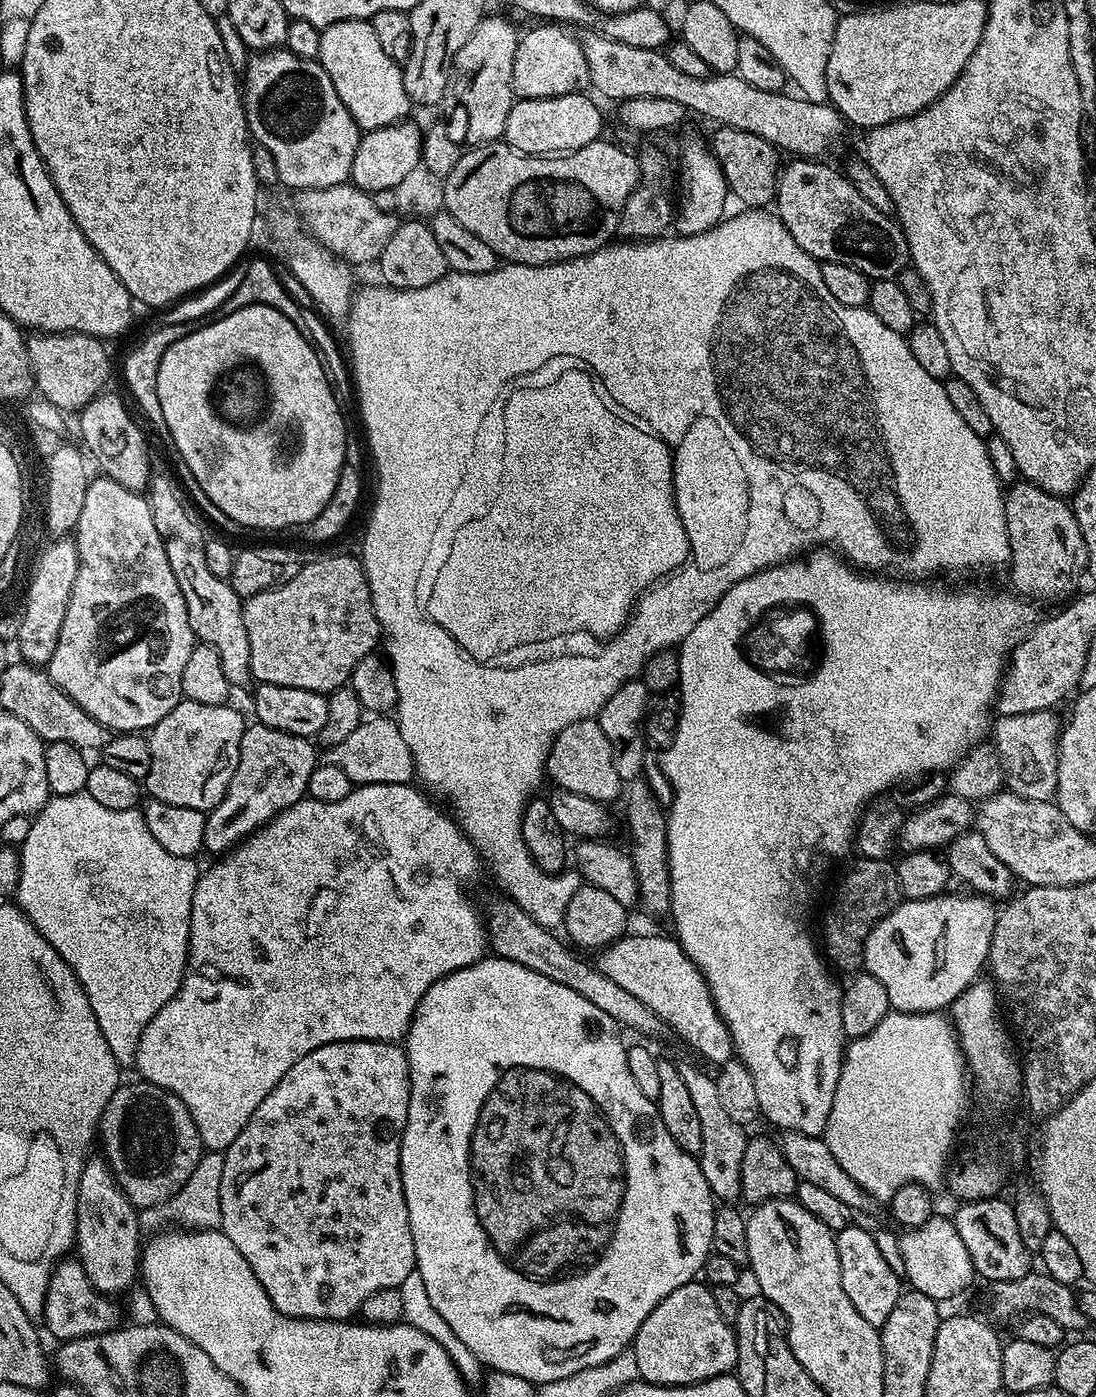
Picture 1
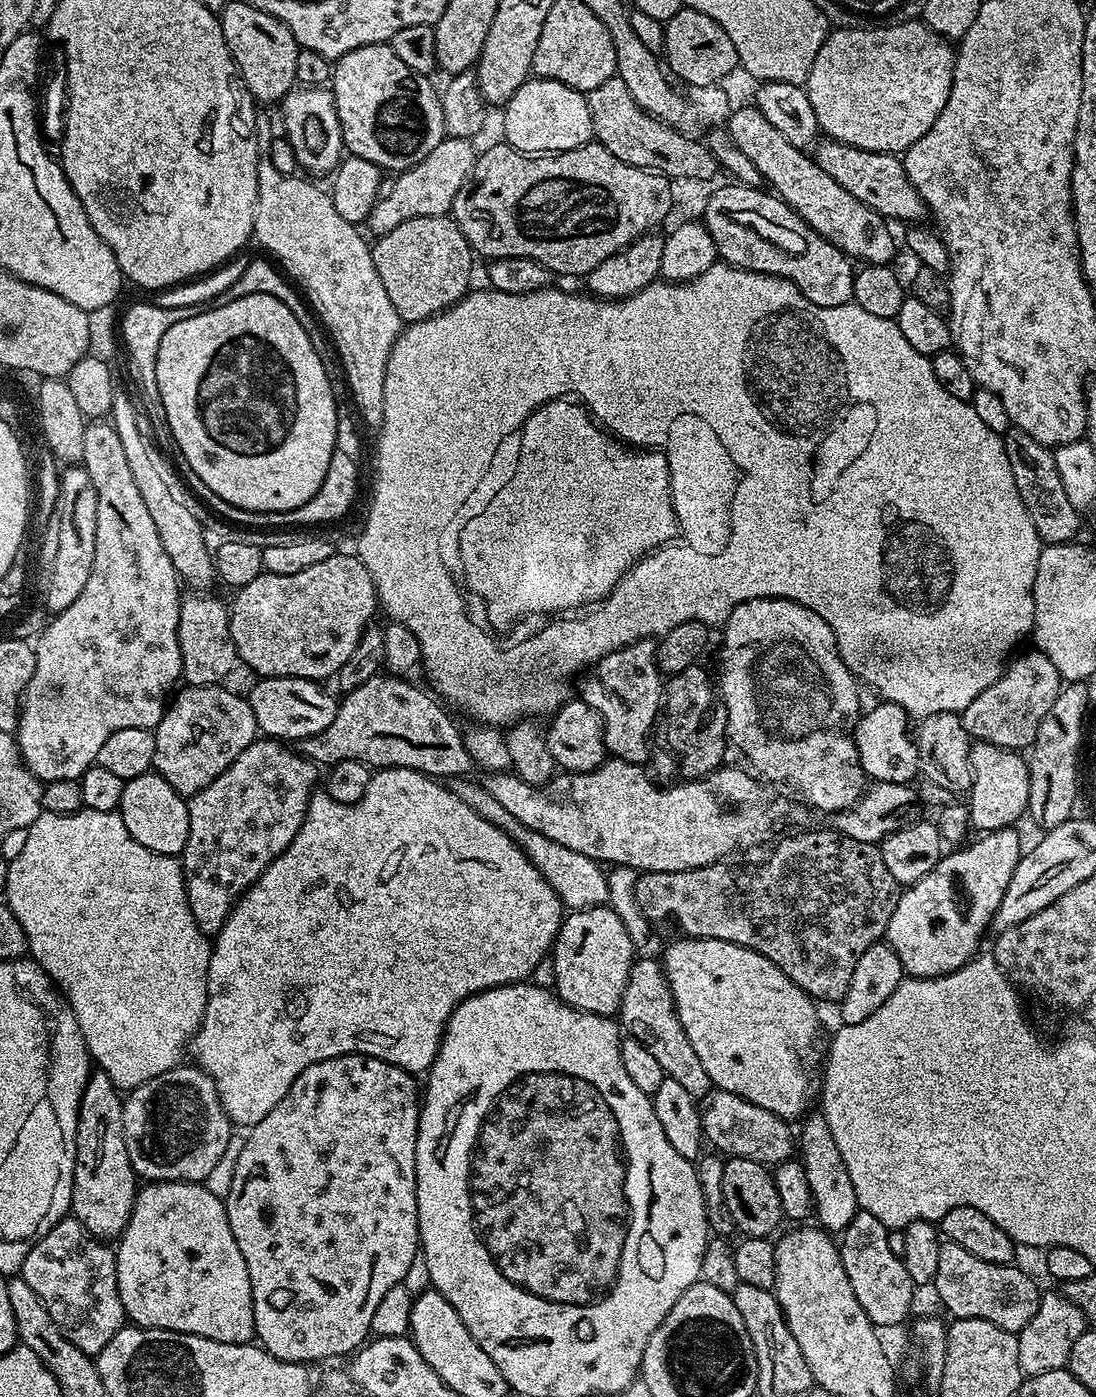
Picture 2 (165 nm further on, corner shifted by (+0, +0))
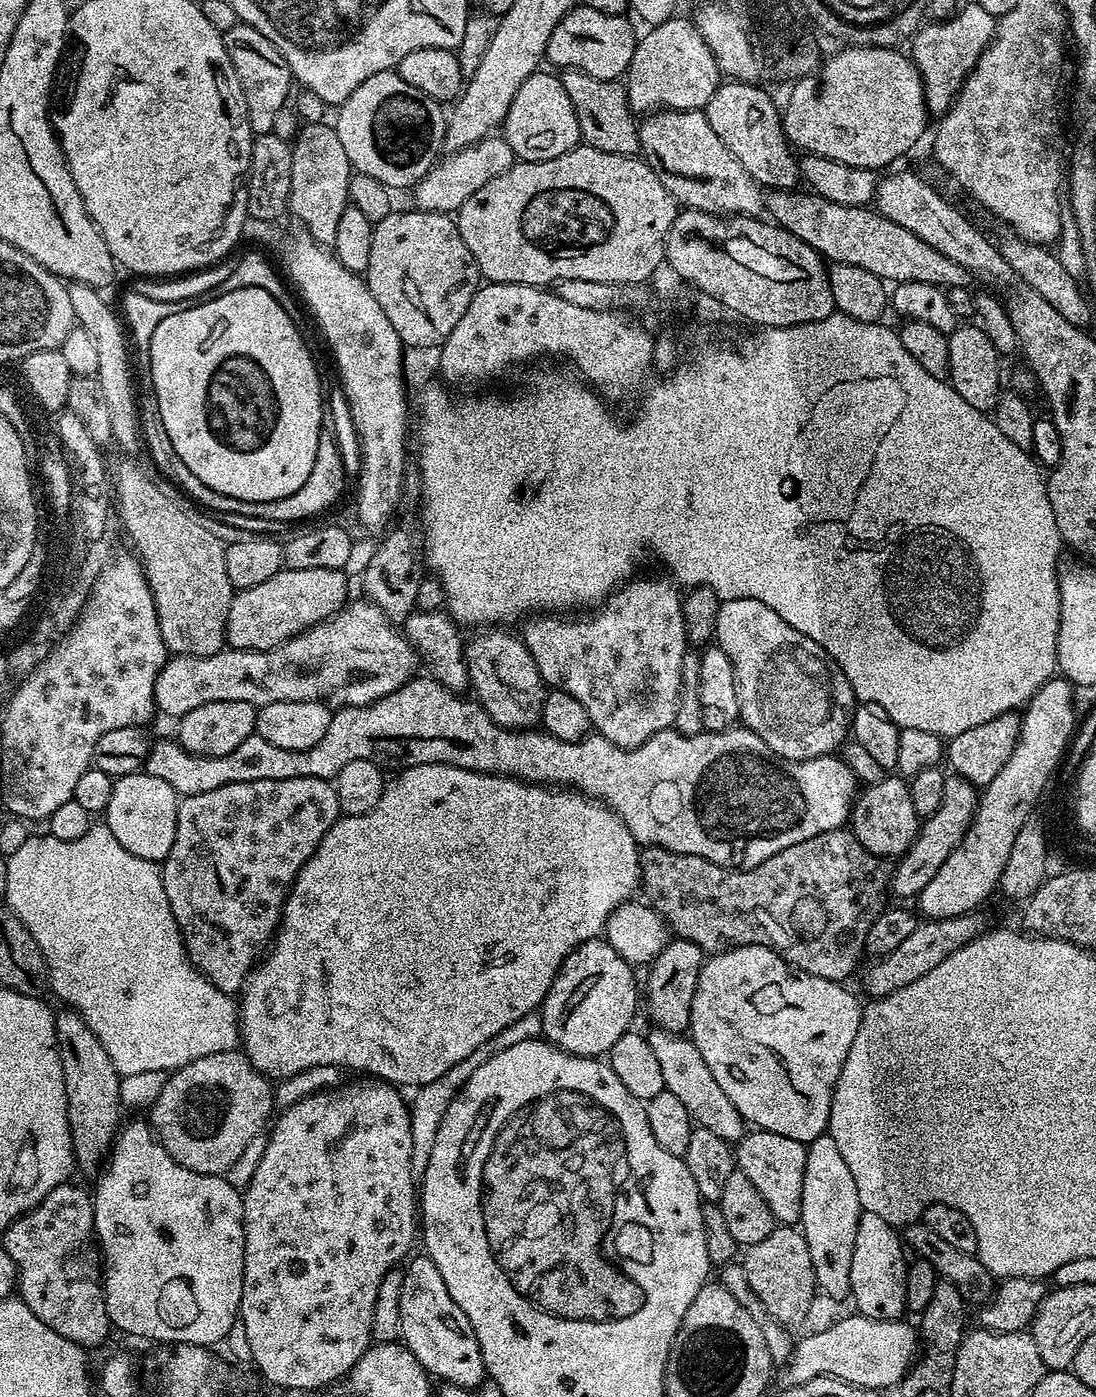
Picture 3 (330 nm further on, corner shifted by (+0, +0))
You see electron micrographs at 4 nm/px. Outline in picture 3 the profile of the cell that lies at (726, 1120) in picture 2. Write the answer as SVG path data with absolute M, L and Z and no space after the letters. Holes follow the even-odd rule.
M653 1027L651 1031L647 1033L650 1050L654 1050L654 1054L658 1058L662 1070L662 1082L667 1092L681 1100L682 1106L686 1106L686 1110L699 1127L718 1134L718 1138L723 1140L739 1142L744 1137L746 1122L742 1118L742 1114L738 1114L738 1110L734 1110L734 1102L730 1102L730 1098L726 1098L722 1086L718 1086L714 1074L710 1074L710 1066L706 1066L702 1054L696 1049L695 1044L683 1035L667 1032L658 1027Z

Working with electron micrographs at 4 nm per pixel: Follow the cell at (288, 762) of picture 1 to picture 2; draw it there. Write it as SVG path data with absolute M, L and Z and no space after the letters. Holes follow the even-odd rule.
M257 738L253 740L250 746L246 746L246 750L242 750L242 754L238 754L238 758L234 758L232 765L221 776L214 778L214 782L210 782L210 786L206 786L188 800L190 834L186 838L186 846L179 857L179 862L184 867L184 885L186 886L186 898L190 906L190 914L194 914L198 926L204 931L205 936L209 938L215 937L216 933L220 931L220 927L226 922L226 918L232 912L232 905L262 875L266 870L266 866L270 866L270 862L274 862L274 858L278 858L278 854L282 854L286 850L286 846L290 846L290 842L294 842L294 834L298 834L298 830L306 818L308 803L312 801L313 793L318 788L318 776L316 780L318 768L311 760L307 760L306 757L301 756L299 751L292 749L291 752L288 748L291 747L287 743L275 738Z

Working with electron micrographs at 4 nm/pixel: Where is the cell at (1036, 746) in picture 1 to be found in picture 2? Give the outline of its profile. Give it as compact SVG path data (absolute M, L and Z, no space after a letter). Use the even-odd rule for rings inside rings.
M981 740L973 743L970 750L972 767L972 787L966 793L969 825L977 828L977 833L997 832L999 828L1011 828L1028 811L1030 798L1030 778L1028 761L1019 751L999 748Z

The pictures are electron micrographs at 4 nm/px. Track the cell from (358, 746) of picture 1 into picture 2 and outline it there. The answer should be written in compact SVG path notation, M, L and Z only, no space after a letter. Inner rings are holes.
M472 778L453 779L450 791L462 802L466 802L466 806L470 806L470 810L474 810L479 816L486 818L486 822L501 828L528 855L530 862L538 870L538 874L542 874L542 878L551 886L554 894L558 894L560 903L564 905L565 909L599 908L608 904L608 878L605 869L597 861L586 858L586 854L578 854L578 850L566 850L566 846L558 846L558 842L550 842L550 838L546 838L546 834L538 834L534 830L522 826L522 822L518 822L518 818L514 818L514 814L509 814L494 799L494 794L490 794L481 783L476 781L475 784Z

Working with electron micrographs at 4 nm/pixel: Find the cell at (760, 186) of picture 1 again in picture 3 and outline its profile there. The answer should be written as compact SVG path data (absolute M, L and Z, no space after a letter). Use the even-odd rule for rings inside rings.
M576 68L563 69L559 78L562 86L566 86L566 94L574 106L583 143L606 154L636 156L640 152L638 124L631 106L628 105L628 89L620 80L594 78Z

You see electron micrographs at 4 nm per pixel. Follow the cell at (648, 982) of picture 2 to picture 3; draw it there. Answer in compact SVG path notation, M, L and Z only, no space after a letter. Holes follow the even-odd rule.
M680 937L669 939L668 945L652 959L648 972L648 1016L655 1027L685 1033L691 1025L692 1002L696 993L697 978L706 954L696 943Z

